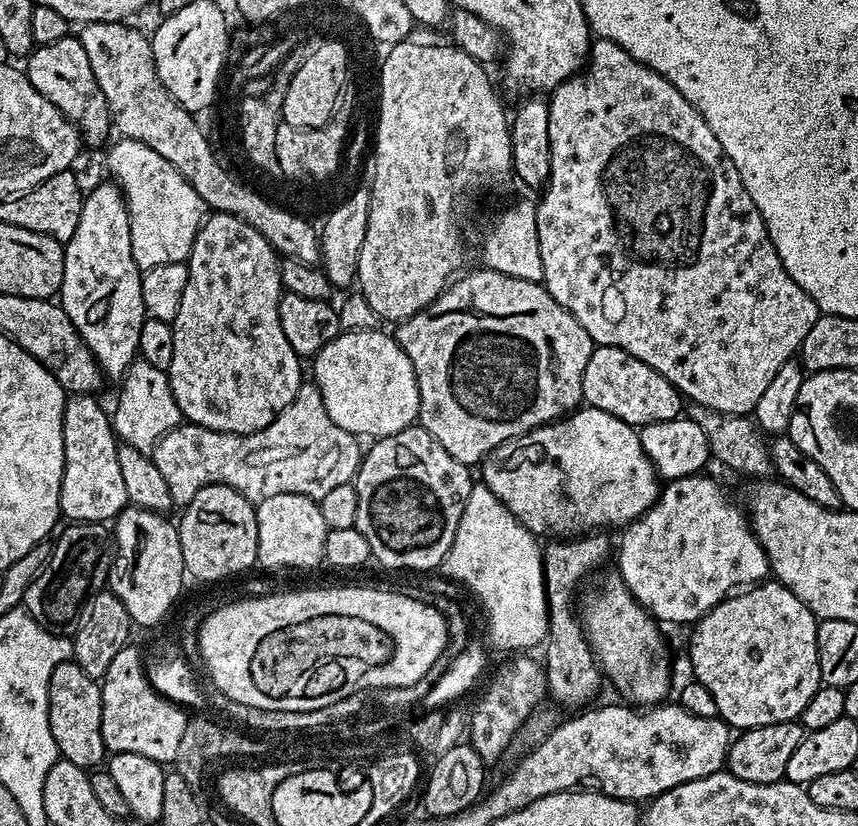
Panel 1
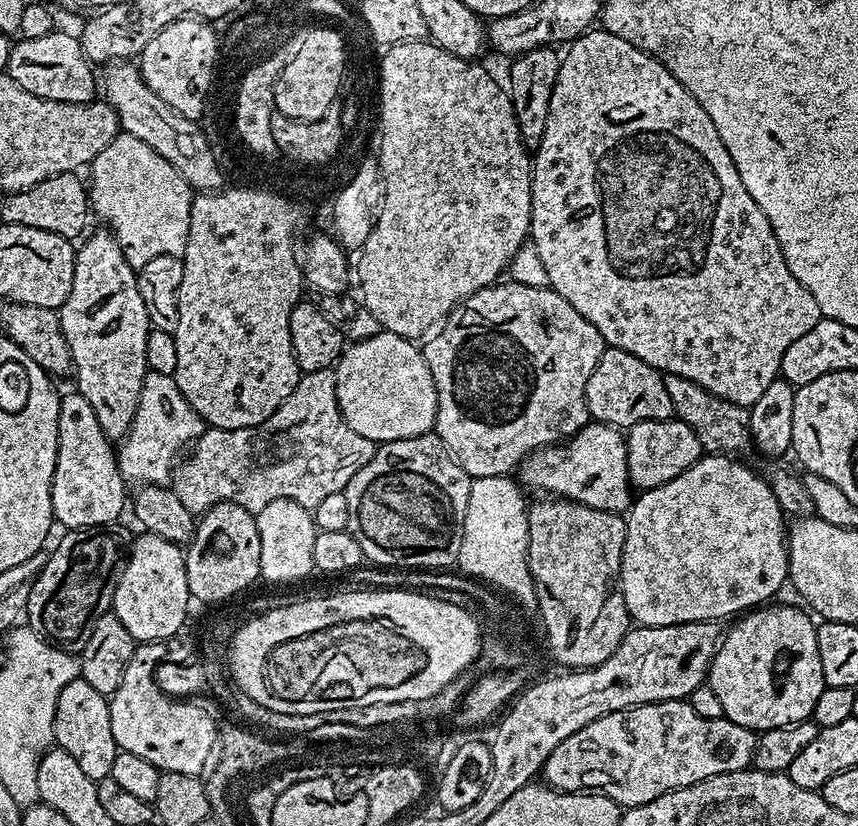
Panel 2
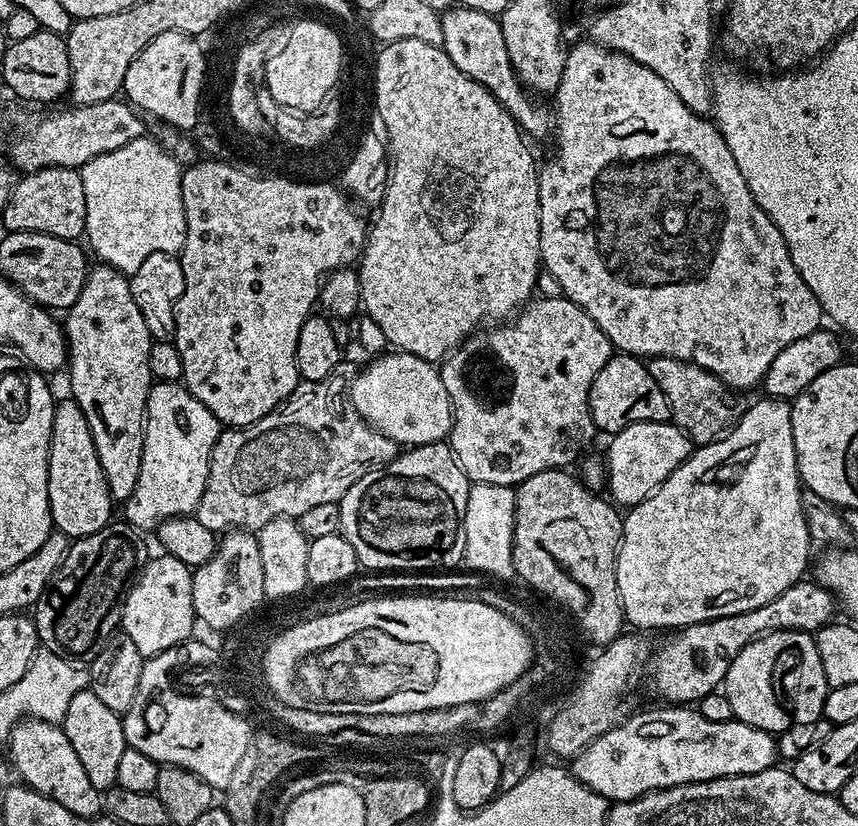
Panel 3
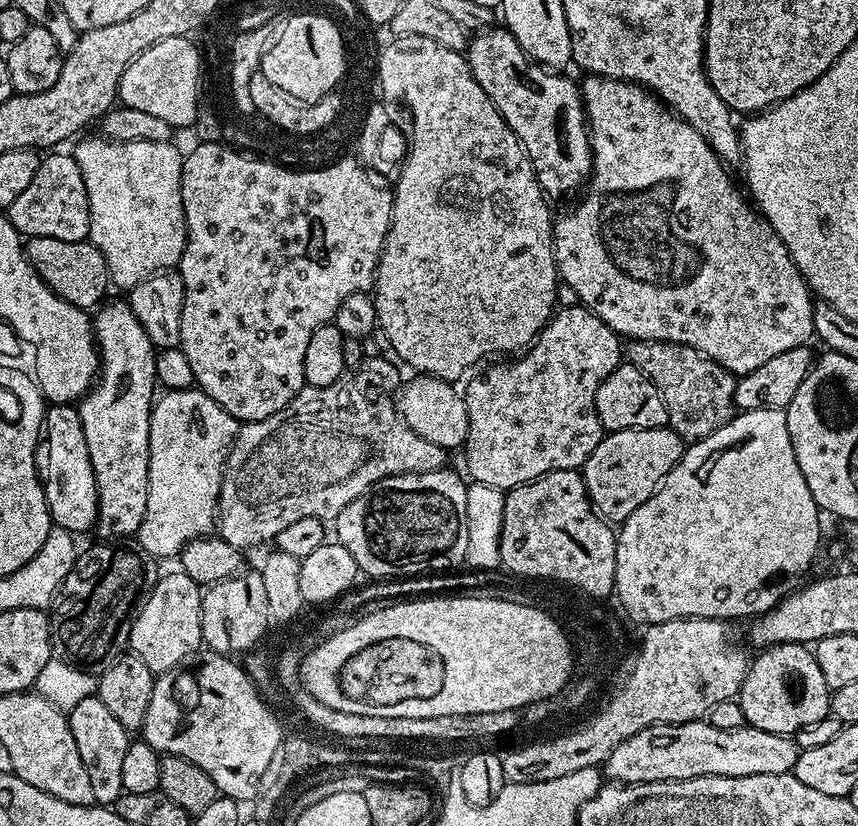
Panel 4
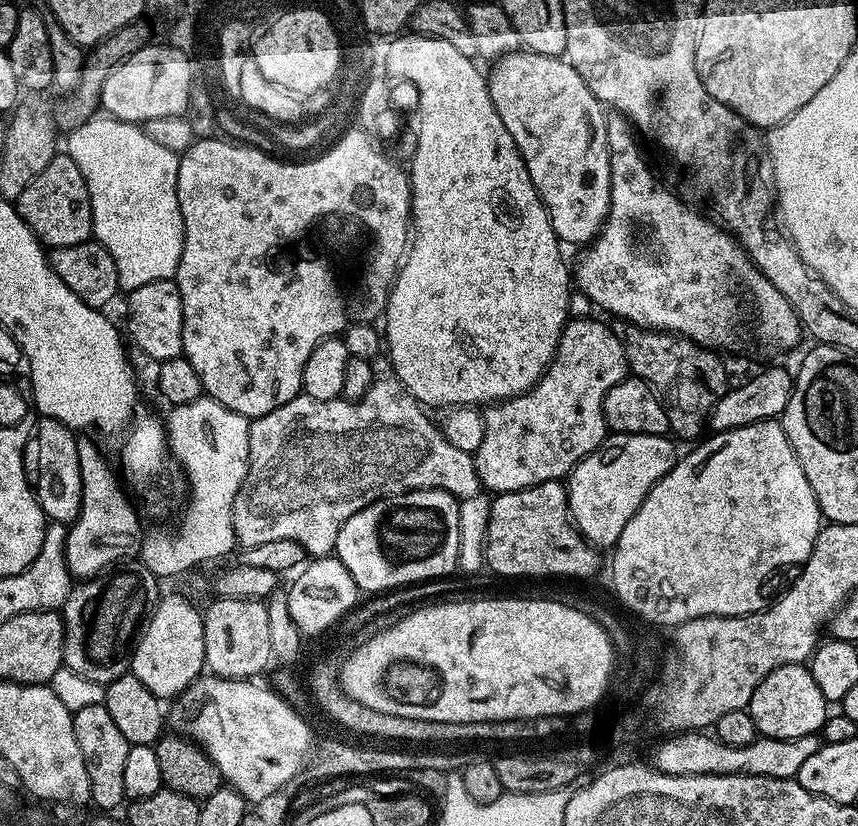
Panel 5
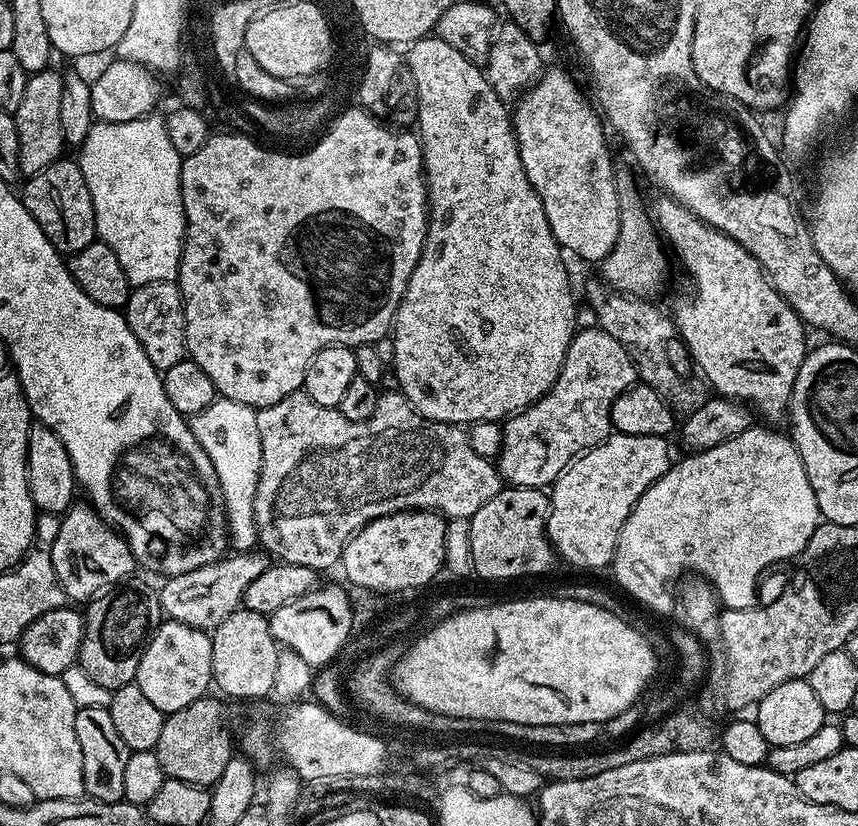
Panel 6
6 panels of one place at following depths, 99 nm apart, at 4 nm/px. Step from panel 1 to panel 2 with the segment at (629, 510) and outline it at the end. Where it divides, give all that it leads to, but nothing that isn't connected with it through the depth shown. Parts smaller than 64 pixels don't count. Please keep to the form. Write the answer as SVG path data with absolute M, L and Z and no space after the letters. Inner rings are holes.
M590 422L571 438L525 456L518 465L518 480L525 489L537 488L540 494L574 500L594 510L623 513L634 496L632 481L628 479L627 453L621 429Z

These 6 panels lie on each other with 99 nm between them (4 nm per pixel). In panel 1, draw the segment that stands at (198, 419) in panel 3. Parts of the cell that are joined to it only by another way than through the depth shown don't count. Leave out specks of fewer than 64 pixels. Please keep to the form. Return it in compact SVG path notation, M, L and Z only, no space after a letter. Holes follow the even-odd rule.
M137 358L124 373L123 384L124 393L116 400L116 413L113 411L110 416L112 430L123 443L151 453L152 447L182 422L180 407L178 402L174 402L174 394L170 390L168 373Z

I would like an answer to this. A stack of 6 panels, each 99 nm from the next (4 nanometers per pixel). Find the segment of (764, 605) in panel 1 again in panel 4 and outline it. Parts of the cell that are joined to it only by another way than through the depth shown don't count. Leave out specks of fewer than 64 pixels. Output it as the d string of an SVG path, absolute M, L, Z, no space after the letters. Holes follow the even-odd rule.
M774 644L757 656L760 657L749 663L738 697L744 719L751 727L792 738L806 726L829 716L830 690L809 645Z

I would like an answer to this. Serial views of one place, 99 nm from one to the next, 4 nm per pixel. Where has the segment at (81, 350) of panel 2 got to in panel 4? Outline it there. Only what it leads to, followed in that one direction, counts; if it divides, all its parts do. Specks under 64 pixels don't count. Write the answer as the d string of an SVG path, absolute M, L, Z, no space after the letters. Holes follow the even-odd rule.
M123 299L110 300L101 303L94 316L96 347L100 353L98 382L93 383L78 407L98 490L94 532L105 541L120 542L135 537L142 518L146 518L150 414L158 392L157 349L152 347L150 338L146 338L146 330L142 330L142 322L134 318L131 306Z

